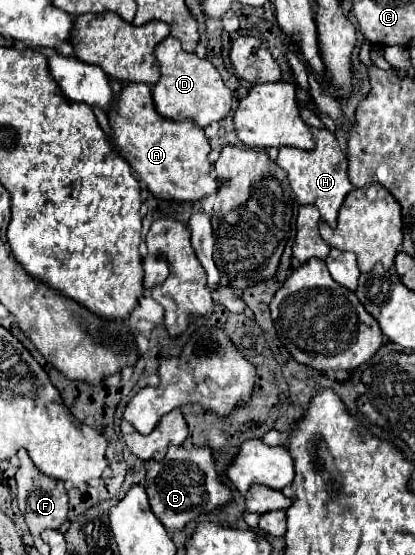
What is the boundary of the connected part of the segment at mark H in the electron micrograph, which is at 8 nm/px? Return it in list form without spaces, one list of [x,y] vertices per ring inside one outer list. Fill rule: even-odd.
[[[313,129],[315,137],[315,149],[295,149],[295,147],[281,147],[277,165],[283,167],[289,175],[289,183],[295,191],[295,197],[301,205],[315,205],[321,211],[321,219],[335,227],[337,223],[337,211],[347,197],[347,193],[353,189],[353,185],[347,179],[347,157],[343,155],[335,135],[327,129]]]

